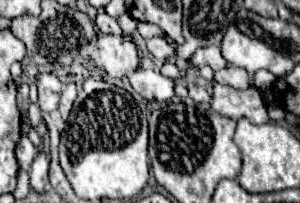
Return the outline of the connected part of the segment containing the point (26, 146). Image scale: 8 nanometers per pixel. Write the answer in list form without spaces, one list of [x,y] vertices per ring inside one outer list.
[[[22,134],[20,142],[18,142],[18,146],[16,146],[16,158],[18,158],[20,168],[22,168],[22,170],[28,170],[30,164],[34,162],[36,154],[38,154],[38,150],[32,146],[32,142],[28,140],[28,136]]]

